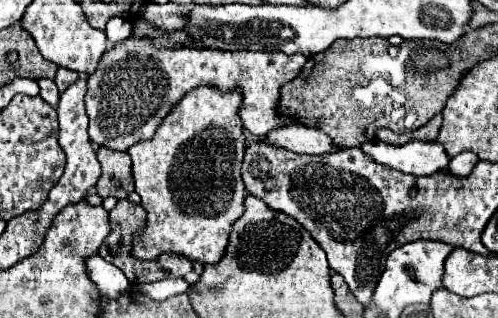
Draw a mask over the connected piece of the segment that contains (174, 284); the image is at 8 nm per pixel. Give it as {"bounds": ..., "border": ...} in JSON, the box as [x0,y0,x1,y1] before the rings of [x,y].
{"bounds":[137,278,189,300],"border":[[[167,278],[167,280],[159,280],[159,282],[151,282],[145,286],[137,286],[137,290],[141,294],[147,294],[153,300],[165,300],[173,294],[181,294],[189,290],[189,284],[183,278]]]}

